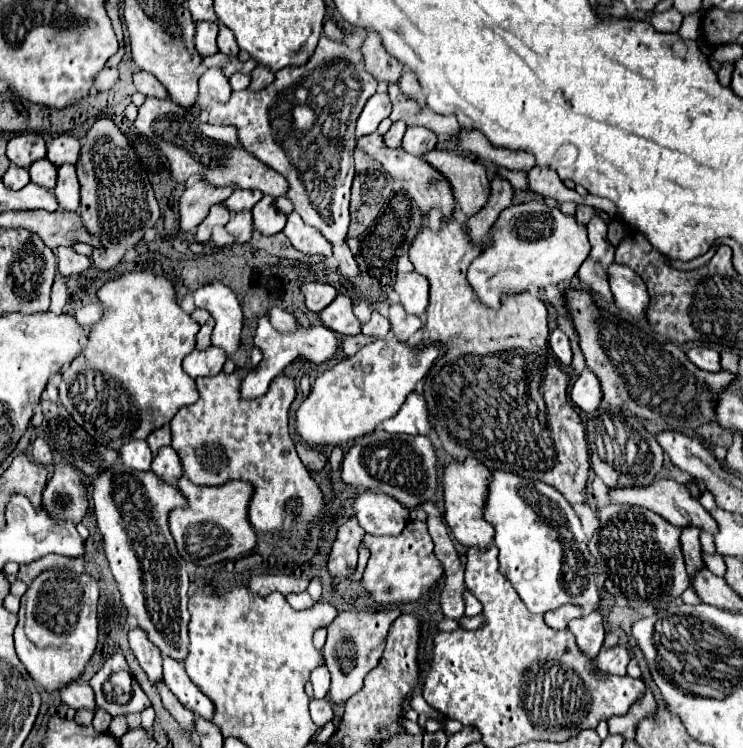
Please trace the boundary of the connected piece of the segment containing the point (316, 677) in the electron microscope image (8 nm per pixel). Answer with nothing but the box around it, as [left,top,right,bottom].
[312,664,330,698]

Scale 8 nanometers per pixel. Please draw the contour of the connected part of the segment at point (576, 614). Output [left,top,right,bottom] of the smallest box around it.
[544,604,582,630]

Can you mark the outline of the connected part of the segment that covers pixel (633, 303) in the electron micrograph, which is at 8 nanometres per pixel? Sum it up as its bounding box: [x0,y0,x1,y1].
[608,262,650,318]

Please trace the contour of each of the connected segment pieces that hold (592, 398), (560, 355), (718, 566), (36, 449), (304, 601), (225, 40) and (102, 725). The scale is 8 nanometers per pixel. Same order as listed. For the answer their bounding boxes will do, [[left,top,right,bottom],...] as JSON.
[[570,370,602,414],[550,330,572,366],[702,552,724,576],[32,436,53,466],[286,592,316,610],[218,26,240,56],[92,710,112,732]]

